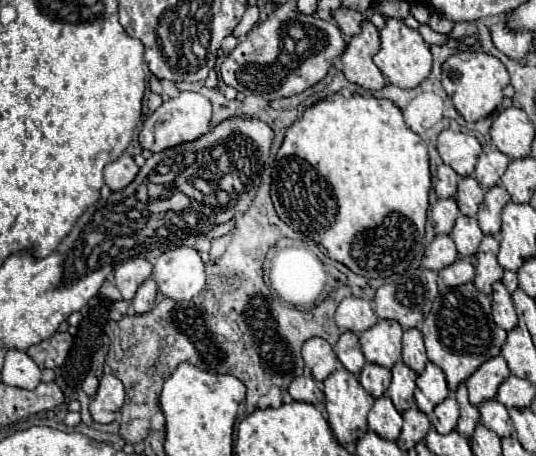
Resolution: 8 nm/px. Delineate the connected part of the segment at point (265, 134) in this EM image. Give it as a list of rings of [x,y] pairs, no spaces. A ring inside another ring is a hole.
[[[231,117],[225,119],[223,123],[211,127],[211,131],[207,133],[207,147],[213,147],[217,141],[227,139],[233,133],[241,133],[247,139],[251,139],[251,143],[261,151],[261,153],[269,153],[275,133],[273,129],[259,119],[243,119],[243,117]]]

